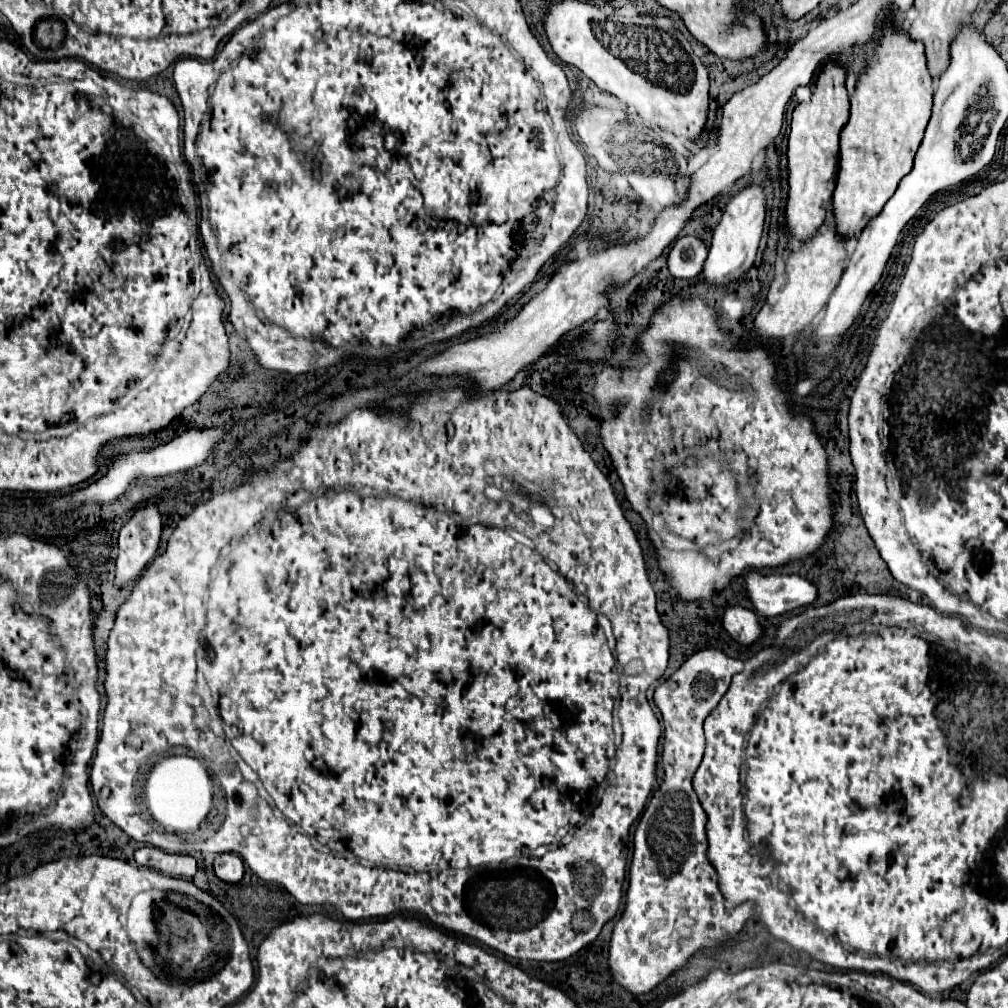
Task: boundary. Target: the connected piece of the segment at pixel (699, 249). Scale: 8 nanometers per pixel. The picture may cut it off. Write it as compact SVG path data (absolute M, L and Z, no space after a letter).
M682 236L674 242L668 254L668 270L674 278L696 278L702 272L702 264L708 250L702 240L694 236Z

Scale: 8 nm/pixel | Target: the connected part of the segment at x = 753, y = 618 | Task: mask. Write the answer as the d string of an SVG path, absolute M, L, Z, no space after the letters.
M742 606L726 608L722 616L722 626L740 644L752 644L756 638L762 636L758 616Z

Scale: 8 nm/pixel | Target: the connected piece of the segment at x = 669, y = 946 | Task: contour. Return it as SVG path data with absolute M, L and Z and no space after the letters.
M700 650L692 654L682 666L666 678L654 690L654 702L662 712L664 720L664 750L662 750L662 768L664 776L660 786L654 790L650 802L646 804L642 818L634 832L634 854L630 864L630 884L626 890L626 906L620 920L614 926L610 942L610 970L616 982L620 982L632 994L646 994L656 988L666 976L676 968L682 968L684 962L700 948L710 948L722 940L734 936L742 930L744 922L752 916L750 902L734 910L726 910L724 898L718 890L718 874L706 858L706 814L698 802L698 796L692 788L692 774L696 772L702 754L704 754L704 730L702 722L710 710L720 702L724 692L730 686L732 676L742 670L742 660L730 658L720 650Z

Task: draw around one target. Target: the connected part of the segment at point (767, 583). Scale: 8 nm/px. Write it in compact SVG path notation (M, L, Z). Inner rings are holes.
M750 570L744 576L748 600L758 616L778 616L808 606L816 600L816 586L796 574L760 574Z

